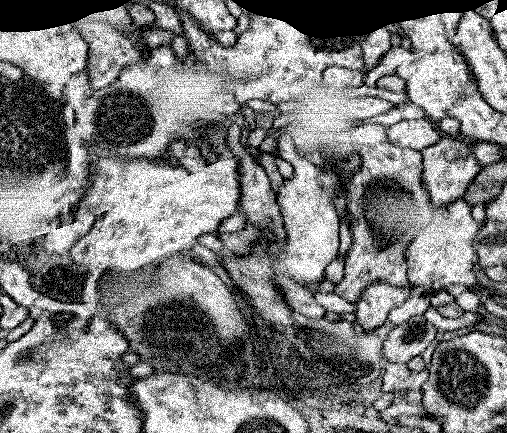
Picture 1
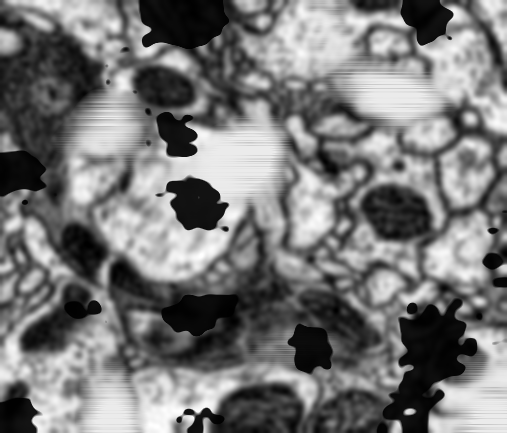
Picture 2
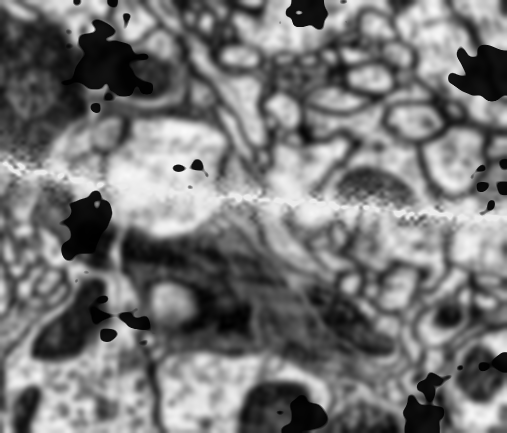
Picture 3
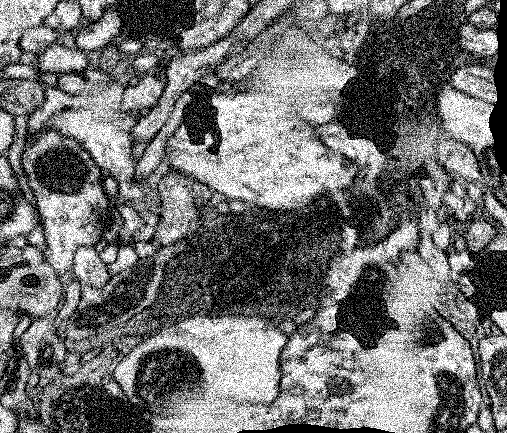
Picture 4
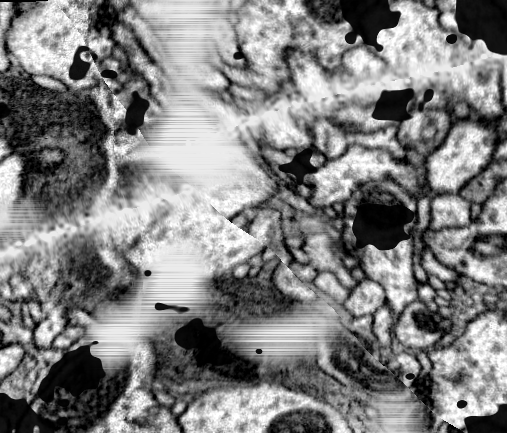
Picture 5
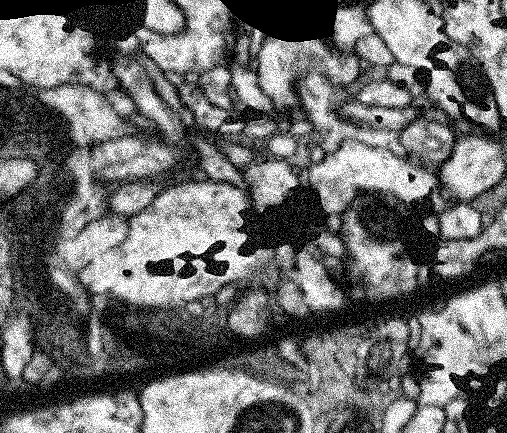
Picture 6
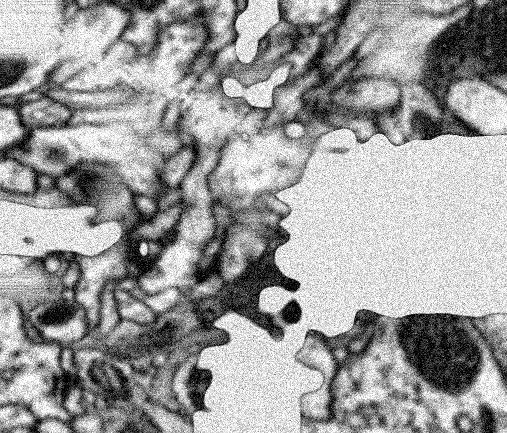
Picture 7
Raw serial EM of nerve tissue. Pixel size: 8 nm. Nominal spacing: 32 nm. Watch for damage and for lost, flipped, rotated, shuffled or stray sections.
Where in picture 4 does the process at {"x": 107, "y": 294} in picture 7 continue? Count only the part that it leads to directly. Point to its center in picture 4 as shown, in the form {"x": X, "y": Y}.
{"x": 71, "y": 301}

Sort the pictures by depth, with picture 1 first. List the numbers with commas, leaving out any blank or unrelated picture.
1, 2, 3, 4, 5, 6, 7

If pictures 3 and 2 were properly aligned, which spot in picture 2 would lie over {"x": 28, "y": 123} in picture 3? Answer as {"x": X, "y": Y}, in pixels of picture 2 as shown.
{"x": 49, "y": 123}

